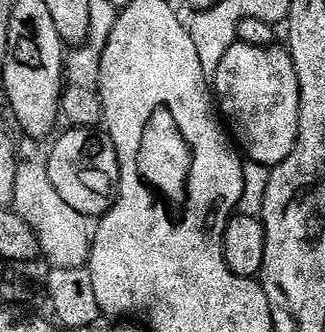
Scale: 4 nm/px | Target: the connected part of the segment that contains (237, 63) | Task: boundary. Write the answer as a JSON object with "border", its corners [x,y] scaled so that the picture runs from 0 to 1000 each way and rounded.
{"border":[[[726,127],[702,163],[689,163],[652,235],[668,334],[702,377],[729,443],[778,491],[822,500],[874,488],[874,476],[898,464],[923,367],[923,247],[889,154],[862,142],[782,145]]]}

